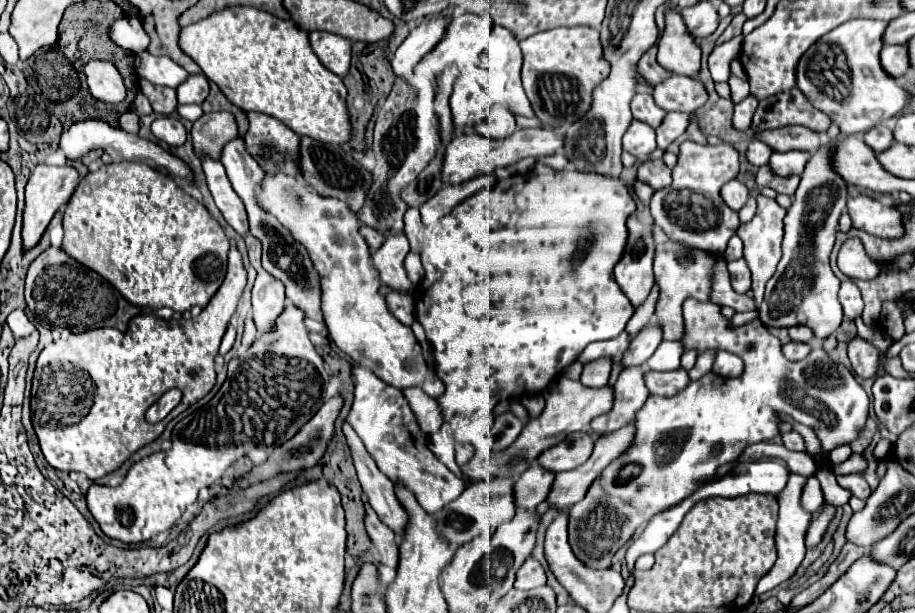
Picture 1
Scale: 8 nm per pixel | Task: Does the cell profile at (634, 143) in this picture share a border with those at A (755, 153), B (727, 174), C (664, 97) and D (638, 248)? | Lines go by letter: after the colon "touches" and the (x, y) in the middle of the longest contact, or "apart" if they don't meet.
A: apart
B: apart
C: apart
D: apart

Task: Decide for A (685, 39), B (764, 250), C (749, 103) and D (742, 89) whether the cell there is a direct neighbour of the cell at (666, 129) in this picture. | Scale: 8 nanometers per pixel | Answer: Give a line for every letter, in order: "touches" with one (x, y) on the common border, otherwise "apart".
A: apart
B: apart
C: apart
D: apart

